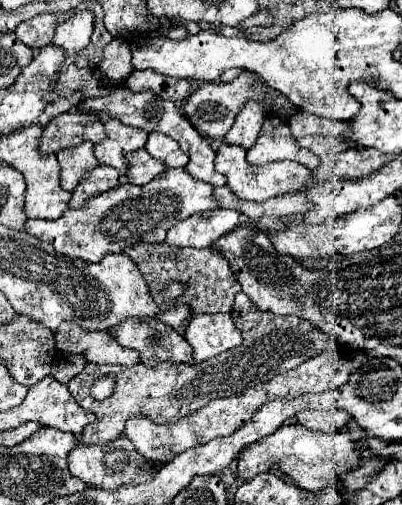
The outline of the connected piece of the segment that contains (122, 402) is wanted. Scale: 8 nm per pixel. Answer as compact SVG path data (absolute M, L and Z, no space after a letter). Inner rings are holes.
M245 293L235 295L231 317L243 333L243 345L225 351L205 363L159 363L155 367L87 363L85 369L69 381L69 393L85 411L95 413L97 419L87 425L87 429L83 429L83 435L79 435L77 441L85 445L105 445L107 441L115 441L123 435L125 421L135 415L145 415L151 421L157 421L157 425L179 421L181 417L207 405L211 399L239 395L243 389L247 389L247 385L253 385L255 381L269 381L277 373L295 369L303 361L315 357L315 353L321 353L325 349L325 343L329 341L329 337L317 327L311 327L309 321L293 315L275 315L271 311L257 309ZM101 377L115 379L115 393L103 401L97 401L91 397L89 391L93 383Z

